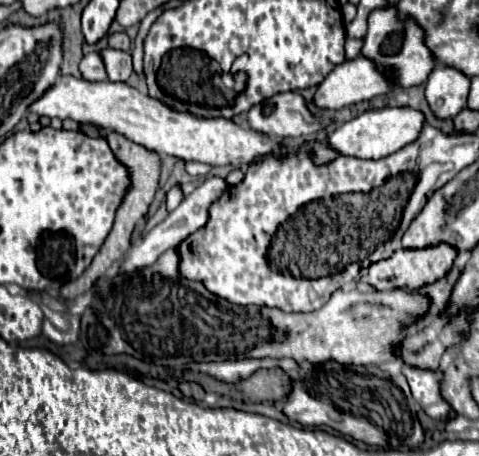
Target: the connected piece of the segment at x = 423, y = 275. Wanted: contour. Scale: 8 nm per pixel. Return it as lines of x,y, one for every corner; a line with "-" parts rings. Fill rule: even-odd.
441,242
439,246
427,246
423,250
401,248
391,258
373,264
369,268
369,274
361,282
365,282
375,290
393,290
393,288
417,290
425,284
433,284
435,280
447,276
455,264
455,258
457,258
457,250
453,246
447,246
447,242

